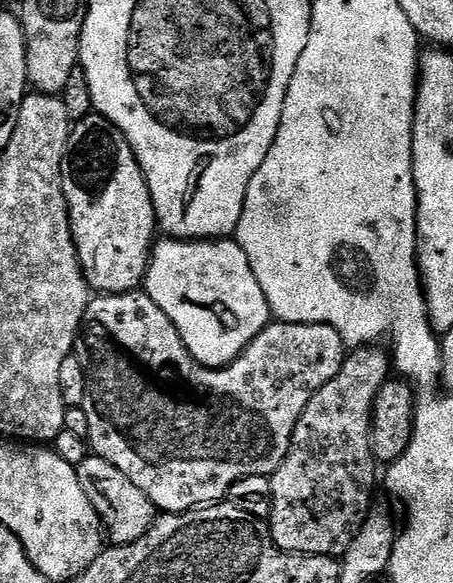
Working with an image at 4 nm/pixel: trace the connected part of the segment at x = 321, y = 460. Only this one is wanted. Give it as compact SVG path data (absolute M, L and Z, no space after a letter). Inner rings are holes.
M370 344L353 348L345 356L338 375L334 375L334 379L330 379L330 383L326 383L326 387L322 387L322 391L318 391L314 399L310 399L310 403L306 403L306 411L302 411L302 419L298 419L298 427L294 427L290 451L286 459L282 459L278 471L270 478L270 540L282 551L339 559L344 556L346 547L350 547L358 527L362 527L362 523L372 512L372 492L375 491L376 485L378 489L378 462L370 443L372 412L378 391L382 391L394 369L389 350L376 348L380 347Z

